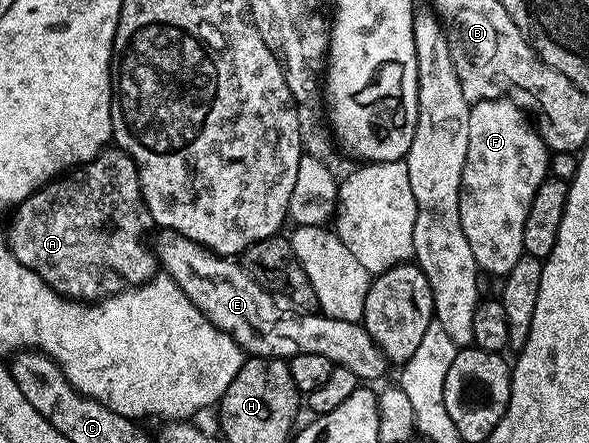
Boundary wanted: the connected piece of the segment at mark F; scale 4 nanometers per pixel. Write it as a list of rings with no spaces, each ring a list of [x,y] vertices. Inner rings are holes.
[[[492,95],[472,102],[459,215],[463,233],[471,243],[471,253],[475,255],[475,263],[482,274],[494,273],[497,279],[504,278],[525,253],[523,223],[527,223],[527,211],[531,211],[531,199],[535,199],[535,191],[539,191],[539,187],[547,180],[550,156],[551,150],[537,132],[530,114],[528,117],[515,102]]]

